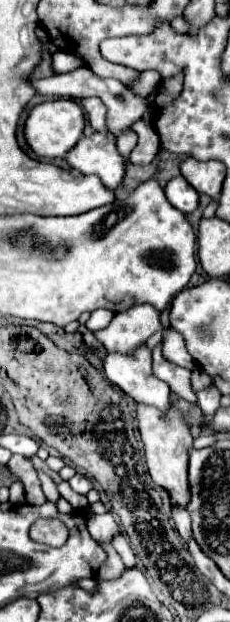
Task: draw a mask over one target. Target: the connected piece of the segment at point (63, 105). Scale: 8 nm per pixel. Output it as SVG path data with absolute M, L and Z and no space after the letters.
M54 99L54 101L36 105L24 123L24 137L28 147L38 157L44 157L44 159L62 157L68 149L76 145L76 141L82 137L82 131L84 131L84 111L78 103L68 99Z

